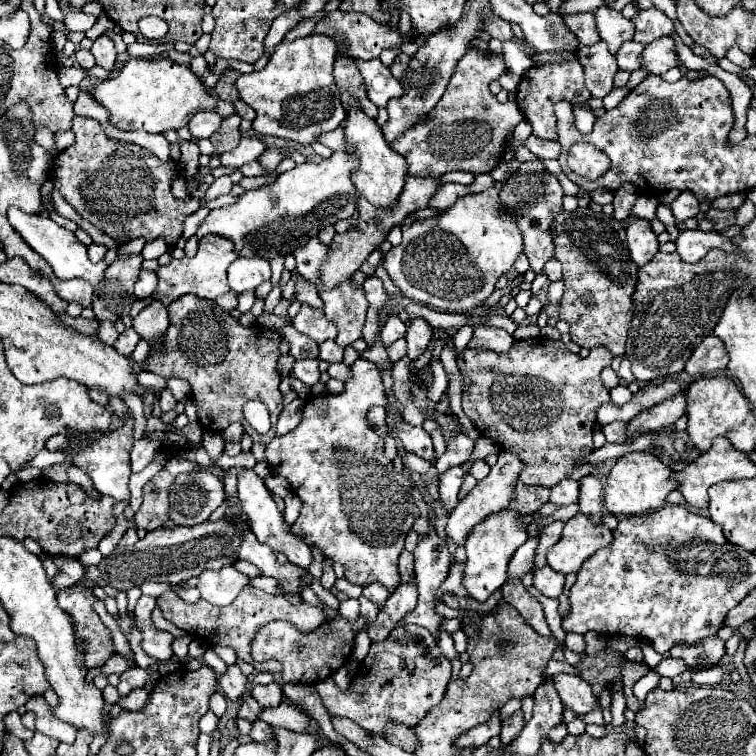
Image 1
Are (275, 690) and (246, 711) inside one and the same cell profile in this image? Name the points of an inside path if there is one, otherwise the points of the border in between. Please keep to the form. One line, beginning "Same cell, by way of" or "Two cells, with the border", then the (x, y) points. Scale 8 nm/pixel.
Two cells, with the border (251, 694), (251, 697), (253, 697), (253, 699), (255, 699), (255, 701), (257, 701), (257, 703), (259, 703), (259, 705), (261, 705), (262, 708)

